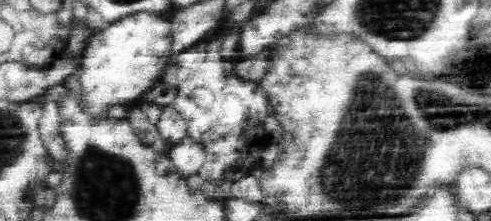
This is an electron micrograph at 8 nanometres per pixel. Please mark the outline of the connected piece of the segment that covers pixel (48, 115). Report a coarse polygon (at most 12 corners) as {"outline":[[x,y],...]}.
{"outline":[[42,99],[38,127],[54,165],[62,159],[58,106]]}

